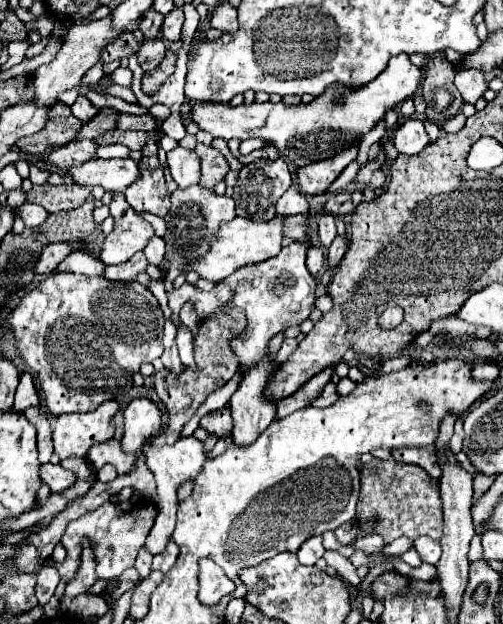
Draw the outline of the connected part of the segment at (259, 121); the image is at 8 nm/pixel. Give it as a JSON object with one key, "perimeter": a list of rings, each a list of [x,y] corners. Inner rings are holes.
{"perimeter":[[[399,54],[393,56],[387,68],[369,84],[357,88],[333,84],[321,94],[321,98],[317,96],[309,104],[299,102],[287,106],[283,102],[253,102],[249,106],[241,104],[235,108],[229,104],[193,104],[191,120],[195,120],[201,130],[211,132],[215,138],[261,138],[273,142],[273,146],[289,164],[303,168],[307,164],[331,158],[337,152],[361,142],[361,138],[385,118],[387,110],[393,110],[397,104],[415,94],[423,76],[423,70],[411,64],[407,54]]]}

